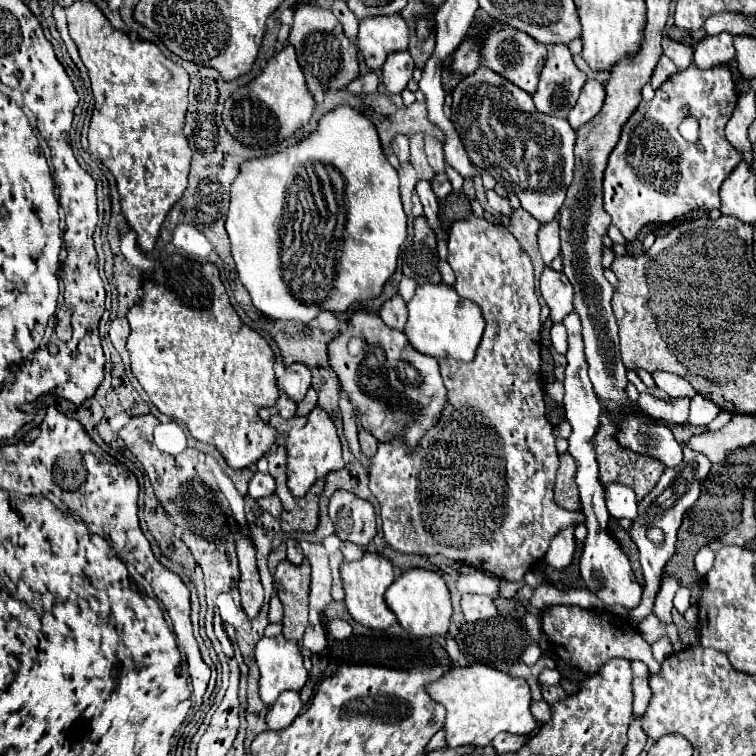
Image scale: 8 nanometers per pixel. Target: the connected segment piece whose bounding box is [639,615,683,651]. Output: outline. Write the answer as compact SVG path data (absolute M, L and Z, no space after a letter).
M647 615L647 619L643 623L639 623L639 631L641 635L649 641L649 643L655 643L659 637L663 635L669 635L671 637L671 643L673 643L673 649L675 651L681 651L681 643L679 643L679 635L677 635L677 629L675 625L663 625L655 615Z

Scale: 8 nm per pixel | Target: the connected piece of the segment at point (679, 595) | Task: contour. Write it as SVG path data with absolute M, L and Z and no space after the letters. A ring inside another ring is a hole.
M681 587L675 594L673 605L681 614L684 614L685 611L691 606L690 599L690 590L686 587Z

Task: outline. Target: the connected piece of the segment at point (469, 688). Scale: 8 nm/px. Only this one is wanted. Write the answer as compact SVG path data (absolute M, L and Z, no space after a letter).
M485 665L451 669L439 681L429 683L427 693L431 695L431 699L441 703L447 711L445 727L443 727L447 747L459 747L459 745L485 747L501 731L529 735L535 733L539 725L529 711L531 695L529 695L527 681L513 679L507 673Z

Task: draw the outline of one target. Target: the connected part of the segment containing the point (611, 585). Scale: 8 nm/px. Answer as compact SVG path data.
M576 310L568 314L563 324L569 333L569 351L567 351L567 371L565 371L565 415L571 425L571 435L569 435L569 455L575 459L577 471L575 471L575 483L579 487L579 499L581 499L581 511L585 515L585 527L587 527L587 537L583 543L583 553L579 559L579 573L585 589L595 593L603 605L605 611L611 611L613 605L625 605L627 609L635 609L637 603L641 601L641 587L633 575L631 563L627 555L623 553L621 545L609 535L607 525L609 525L609 513L605 507L605 489L599 483L599 465L595 457L595 449L591 439L595 437L595 431L599 429L599 415L601 415L601 405L597 401L597 395L591 387L589 375L587 375L587 361L583 355L583 339L581 339L581 321Z

